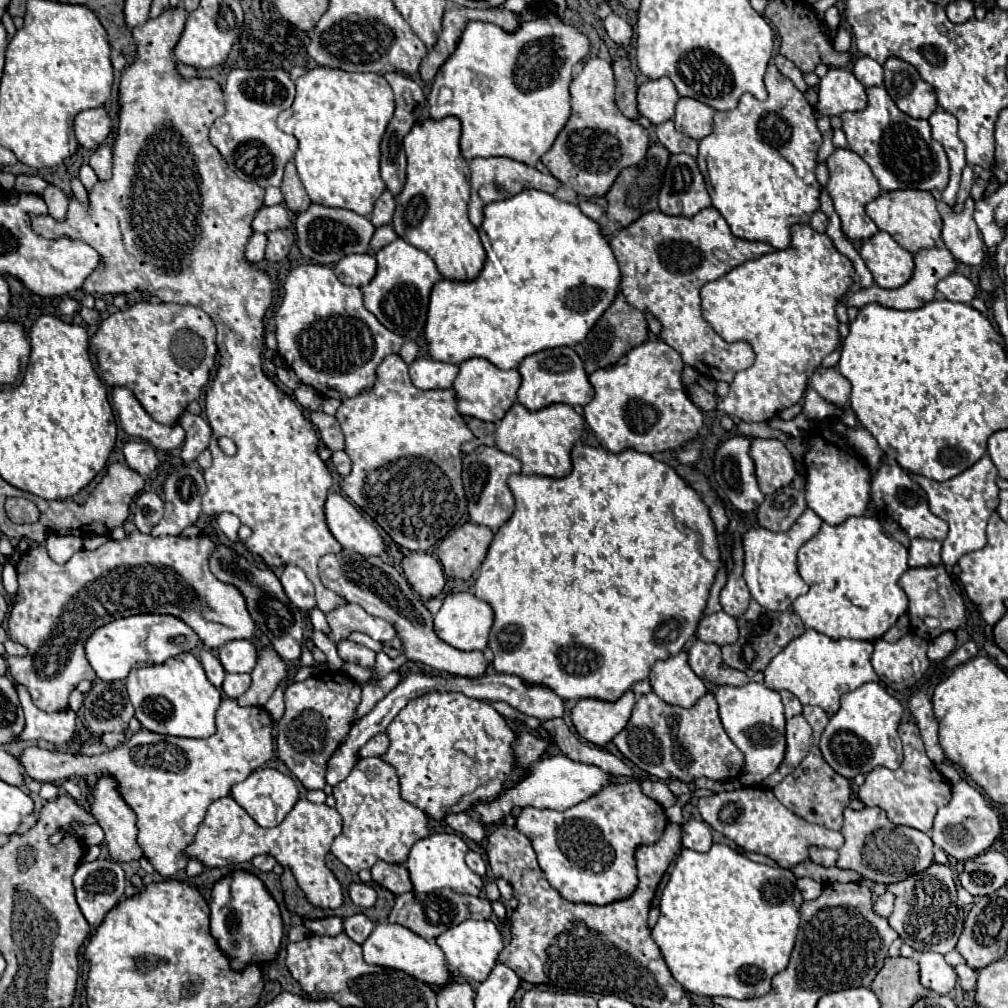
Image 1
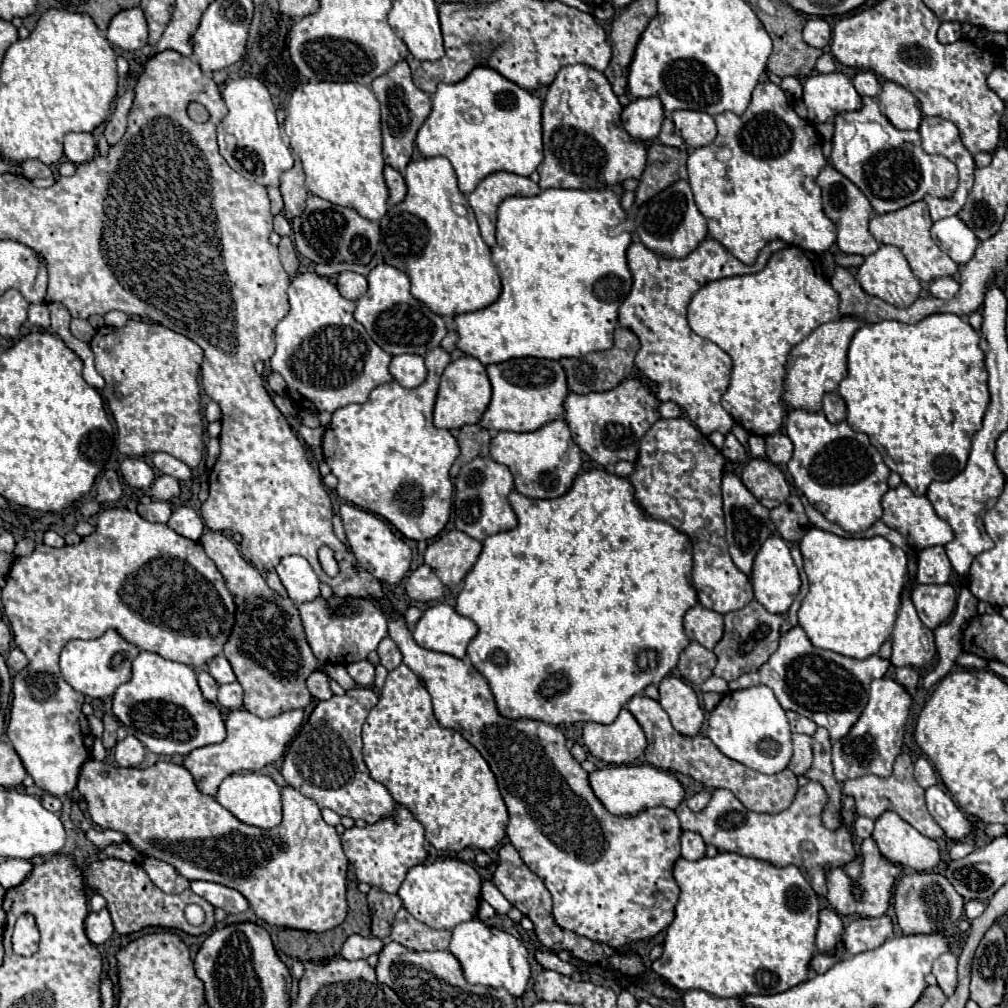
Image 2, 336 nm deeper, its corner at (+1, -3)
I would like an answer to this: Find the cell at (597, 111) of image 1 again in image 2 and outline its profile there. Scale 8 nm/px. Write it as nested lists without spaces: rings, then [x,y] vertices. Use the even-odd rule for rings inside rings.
[[[588,65],[562,67],[548,89],[542,107],[542,133],[544,133],[544,161],[538,167],[540,189],[602,189],[618,185],[626,179],[638,179],[646,163],[646,147],[640,139],[628,135],[622,125],[622,105],[618,103],[606,75]]]

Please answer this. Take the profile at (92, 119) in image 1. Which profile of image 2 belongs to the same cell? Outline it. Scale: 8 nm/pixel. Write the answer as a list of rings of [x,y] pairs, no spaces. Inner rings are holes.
[[[68,133],[64,137],[64,155],[68,157],[68,161],[72,161],[76,165],[94,159],[96,141],[94,141],[92,133]]]

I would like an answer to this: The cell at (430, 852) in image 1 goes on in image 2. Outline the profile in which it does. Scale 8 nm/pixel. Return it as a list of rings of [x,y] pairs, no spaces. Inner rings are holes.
[[[428,857],[424,863],[414,865],[398,889],[404,909],[418,921],[434,929],[454,929],[458,923],[474,919],[480,903],[480,875],[474,867],[460,859]]]

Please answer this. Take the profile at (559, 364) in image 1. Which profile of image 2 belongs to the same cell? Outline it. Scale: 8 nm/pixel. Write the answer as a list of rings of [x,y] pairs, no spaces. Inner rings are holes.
[[[522,357],[522,359],[510,359],[504,363],[488,365],[486,371],[488,371],[488,377],[492,383],[492,401],[480,419],[482,427],[496,429],[496,431],[536,431],[542,425],[564,417],[564,401],[570,391],[568,391],[568,383],[566,383],[566,373],[558,361]]]

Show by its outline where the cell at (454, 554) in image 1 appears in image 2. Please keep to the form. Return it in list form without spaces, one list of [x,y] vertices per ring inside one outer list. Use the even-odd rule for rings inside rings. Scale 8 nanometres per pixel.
[[[454,529],[440,535],[436,541],[428,545],[424,561],[434,569],[434,573],[446,587],[454,587],[474,567],[480,551],[482,551],[480,541]]]

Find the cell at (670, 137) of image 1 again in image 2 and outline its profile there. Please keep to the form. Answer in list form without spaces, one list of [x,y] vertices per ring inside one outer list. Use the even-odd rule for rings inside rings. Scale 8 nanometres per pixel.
[[[670,117],[664,119],[664,125],[662,125],[662,131],[660,131],[658,139],[660,139],[660,143],[664,143],[664,145],[676,147],[676,149],[686,149],[686,143],[684,143],[684,139],[676,133],[676,127],[674,127],[674,123],[672,123]]]

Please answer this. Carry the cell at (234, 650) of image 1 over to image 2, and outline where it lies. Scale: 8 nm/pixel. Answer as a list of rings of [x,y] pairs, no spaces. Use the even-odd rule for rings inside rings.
[[[218,655],[210,661],[208,665],[208,673],[216,679],[216,683],[234,683],[236,681],[236,675],[232,671],[232,665],[230,661],[224,657],[224,655]]]

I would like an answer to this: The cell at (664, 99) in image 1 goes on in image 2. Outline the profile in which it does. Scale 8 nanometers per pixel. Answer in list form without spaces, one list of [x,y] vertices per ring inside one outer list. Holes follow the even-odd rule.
[[[646,97],[646,99],[634,99],[628,107],[622,111],[622,123],[624,129],[642,141],[652,141],[658,137],[662,121],[664,121],[664,107],[660,97]]]

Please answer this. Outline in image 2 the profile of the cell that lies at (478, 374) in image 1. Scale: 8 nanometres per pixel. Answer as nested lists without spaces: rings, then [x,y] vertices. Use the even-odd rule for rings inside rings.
[[[460,357],[452,361],[442,375],[436,405],[434,405],[434,425],[444,429],[458,429],[468,423],[478,423],[486,407],[490,405],[492,385],[486,373],[486,367],[474,357]]]

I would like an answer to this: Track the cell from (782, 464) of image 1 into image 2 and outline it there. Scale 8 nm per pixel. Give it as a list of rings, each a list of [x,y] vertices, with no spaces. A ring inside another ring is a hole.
[[[752,457],[742,467],[742,483],[746,489],[768,509],[780,505],[790,495],[790,485],[786,475],[780,471],[778,465],[770,463],[762,457]]]

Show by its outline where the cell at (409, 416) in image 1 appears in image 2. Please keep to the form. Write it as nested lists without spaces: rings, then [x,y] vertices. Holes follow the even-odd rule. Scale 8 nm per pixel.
[[[436,347],[426,355],[428,379],[420,387],[406,389],[390,381],[376,387],[368,403],[336,409],[322,443],[324,459],[338,477],[338,497],[386,519],[414,541],[434,539],[452,509],[450,467],[460,447],[448,429],[436,429],[432,423],[440,377],[448,363],[450,355]]]

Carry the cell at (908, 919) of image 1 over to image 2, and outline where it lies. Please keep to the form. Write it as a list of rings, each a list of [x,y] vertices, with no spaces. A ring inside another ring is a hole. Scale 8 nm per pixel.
[[[904,873],[894,887],[894,911],[904,935],[950,933],[964,913],[964,899],[940,873]]]

